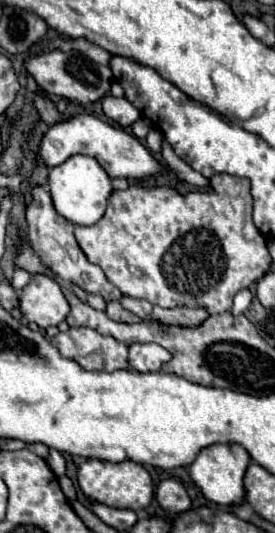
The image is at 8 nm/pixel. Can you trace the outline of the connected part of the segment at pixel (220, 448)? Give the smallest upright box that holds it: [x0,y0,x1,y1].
[188,443,250,505]

